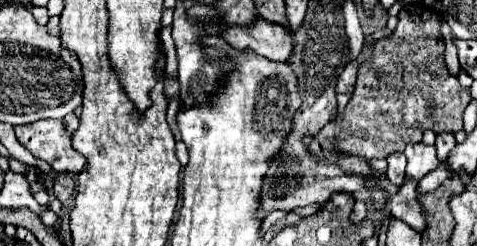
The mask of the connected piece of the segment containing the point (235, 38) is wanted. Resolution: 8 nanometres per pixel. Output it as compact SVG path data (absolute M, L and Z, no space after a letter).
M259 18L251 30L231 30L231 34L227 34L227 42L231 42L231 46L239 46L239 50L255 50L255 54L269 60L287 62L293 56L295 38L285 26Z

